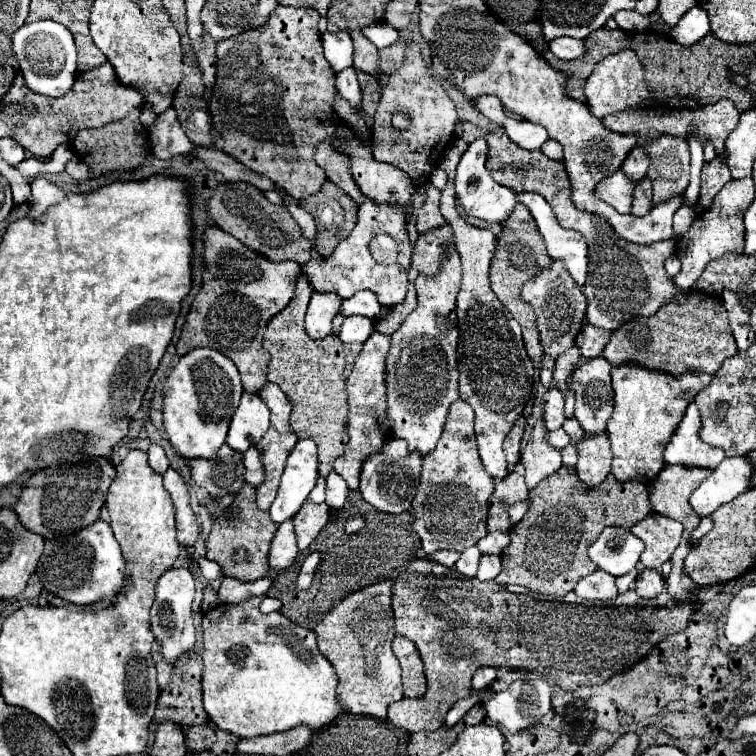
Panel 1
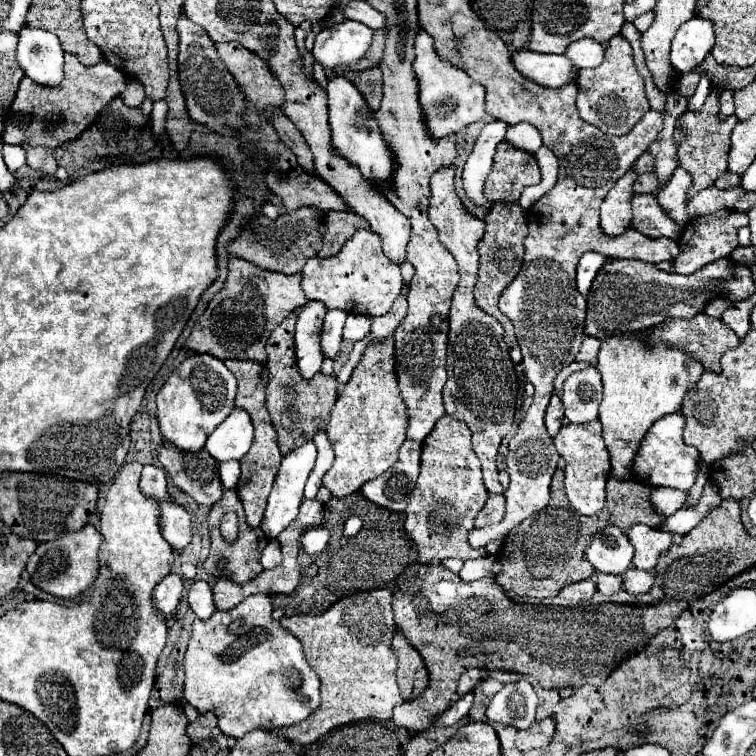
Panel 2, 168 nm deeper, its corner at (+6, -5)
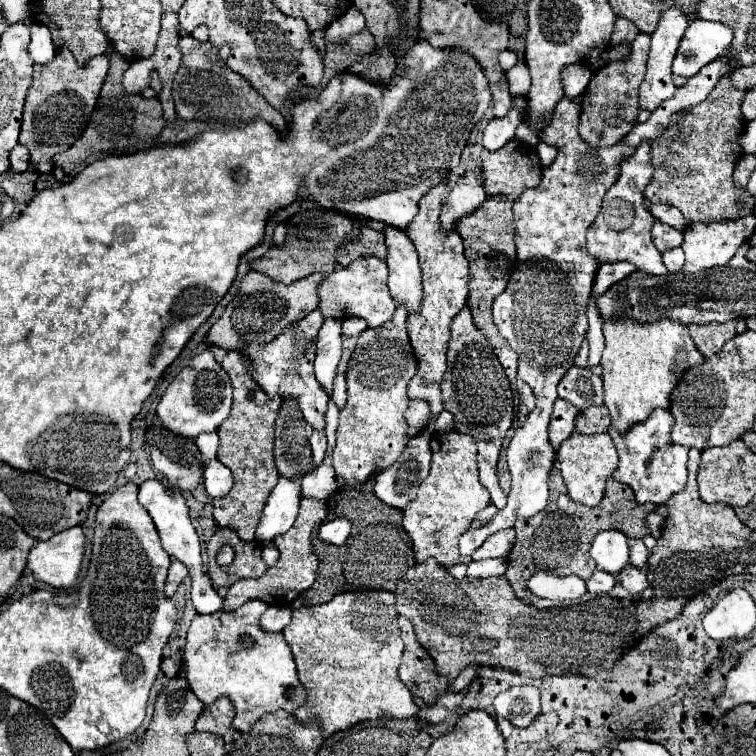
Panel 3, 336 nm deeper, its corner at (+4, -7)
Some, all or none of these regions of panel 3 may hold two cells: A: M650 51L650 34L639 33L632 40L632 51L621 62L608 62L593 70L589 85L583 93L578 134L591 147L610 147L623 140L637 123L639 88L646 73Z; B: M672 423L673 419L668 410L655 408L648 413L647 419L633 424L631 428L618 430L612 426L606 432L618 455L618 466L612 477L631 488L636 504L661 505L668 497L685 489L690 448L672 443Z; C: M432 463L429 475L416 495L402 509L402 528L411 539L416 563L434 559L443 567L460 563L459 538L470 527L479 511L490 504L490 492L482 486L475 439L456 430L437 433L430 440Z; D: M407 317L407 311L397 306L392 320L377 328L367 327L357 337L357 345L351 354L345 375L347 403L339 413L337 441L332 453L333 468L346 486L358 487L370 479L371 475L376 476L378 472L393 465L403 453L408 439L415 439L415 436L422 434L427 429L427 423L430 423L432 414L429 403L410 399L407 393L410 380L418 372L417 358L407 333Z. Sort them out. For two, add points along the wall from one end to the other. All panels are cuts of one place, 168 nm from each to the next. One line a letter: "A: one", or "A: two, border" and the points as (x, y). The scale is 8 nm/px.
A: one
B: one
C: one
D: two, border (410, 399), (403, 415), (406, 426), (405, 434), (408, 438)

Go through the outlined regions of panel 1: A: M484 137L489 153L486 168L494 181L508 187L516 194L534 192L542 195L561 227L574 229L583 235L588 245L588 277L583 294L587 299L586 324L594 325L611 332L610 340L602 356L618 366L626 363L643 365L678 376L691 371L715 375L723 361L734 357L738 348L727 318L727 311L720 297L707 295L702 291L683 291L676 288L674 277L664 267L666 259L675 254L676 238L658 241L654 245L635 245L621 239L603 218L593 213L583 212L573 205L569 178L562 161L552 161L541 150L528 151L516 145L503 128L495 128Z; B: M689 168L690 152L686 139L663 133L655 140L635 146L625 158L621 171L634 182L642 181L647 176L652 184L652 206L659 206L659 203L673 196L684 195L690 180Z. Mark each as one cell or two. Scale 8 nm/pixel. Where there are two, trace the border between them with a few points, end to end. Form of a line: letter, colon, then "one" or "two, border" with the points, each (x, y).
A: two, border (689, 291), (682, 302), (666, 302), (652, 315), (638, 316), (623, 323), (611, 332)
B: two, border (642, 144), (649, 158), (646, 175)

